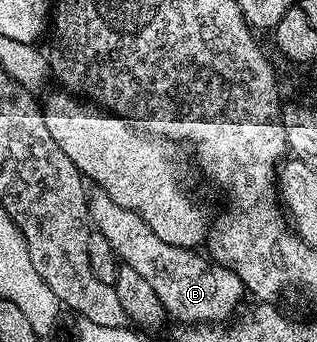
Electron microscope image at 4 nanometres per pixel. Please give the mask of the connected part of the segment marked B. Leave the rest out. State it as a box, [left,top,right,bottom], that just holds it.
[88,190,244,324]

